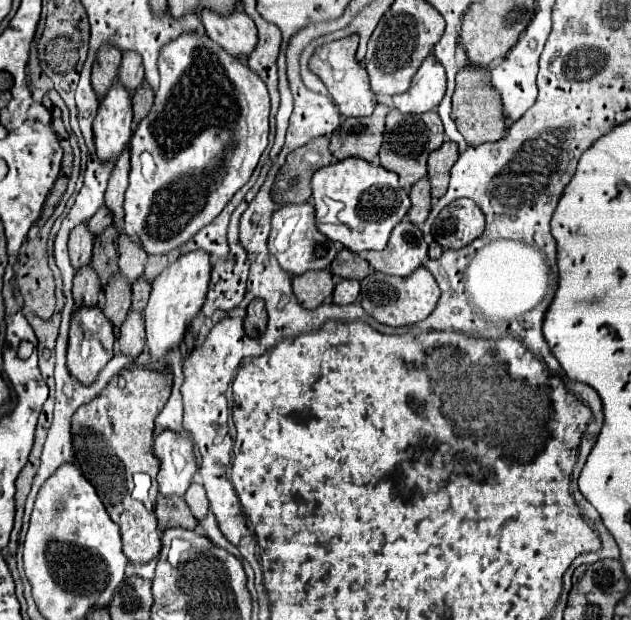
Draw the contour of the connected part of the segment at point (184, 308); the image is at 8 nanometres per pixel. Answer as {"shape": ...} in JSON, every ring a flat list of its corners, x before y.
{"shape":[[191,251,169,263,169,267,153,281,151,297,143,311,151,361,161,361,175,345,183,343,185,329,189,327,189,323,195,319,195,315,205,303,209,275,211,275,209,255,205,251]]}

